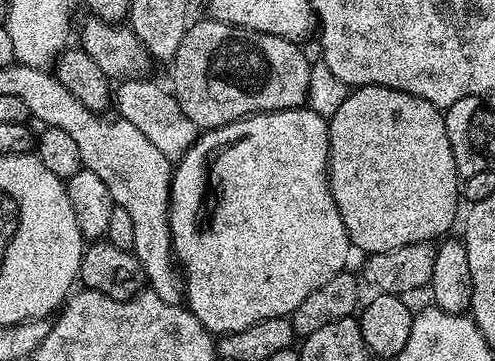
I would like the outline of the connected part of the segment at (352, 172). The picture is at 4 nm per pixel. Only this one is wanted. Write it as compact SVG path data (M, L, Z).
M363 84L354 87L343 98L343 104L335 110L329 122L329 189L335 198L335 206L339 210L339 218L343 218L343 226L349 235L349 243L361 254L395 250L398 246L411 246L415 242L433 242L444 237L453 223L458 223L457 200L459 202L459 177L455 170L455 154L451 154L451 138L447 138L445 113L423 98L415 98L415 94L407 94L403 90L395 90L387 86Z

